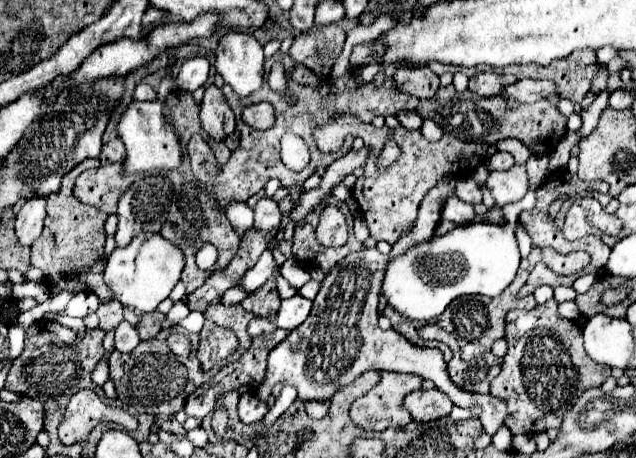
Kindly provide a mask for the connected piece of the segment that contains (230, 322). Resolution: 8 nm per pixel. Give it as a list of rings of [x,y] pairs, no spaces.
[[[217,303],[217,305],[209,307],[207,317],[213,317],[215,325],[233,329],[237,333],[237,337],[241,339],[239,341],[239,353],[243,353],[251,345],[251,335],[247,333],[247,325],[249,325],[249,321],[255,315],[245,311],[241,305],[223,305],[223,303]]]

